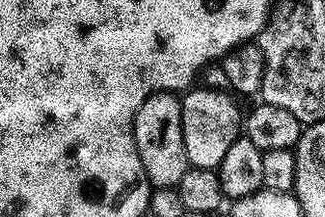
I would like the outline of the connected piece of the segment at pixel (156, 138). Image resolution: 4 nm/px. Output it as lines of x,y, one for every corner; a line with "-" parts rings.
171,91
150,95
134,118
134,136
140,161
151,188
177,187
180,177
189,169
188,153
184,153
184,125
182,124
182,100

